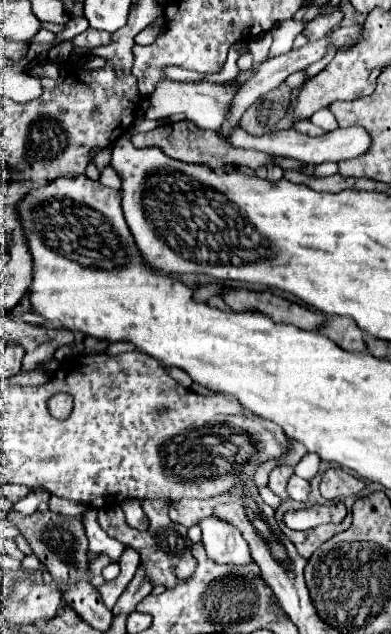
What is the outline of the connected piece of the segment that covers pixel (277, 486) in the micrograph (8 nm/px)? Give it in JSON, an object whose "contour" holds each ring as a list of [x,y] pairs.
{"contour":[[[280,464],[276,466],[272,472],[270,472],[270,480],[268,480],[268,488],[280,496],[282,500],[288,500],[288,492],[286,492],[286,484],[288,484],[288,478],[294,474],[294,468],[288,466],[288,464]]]}

